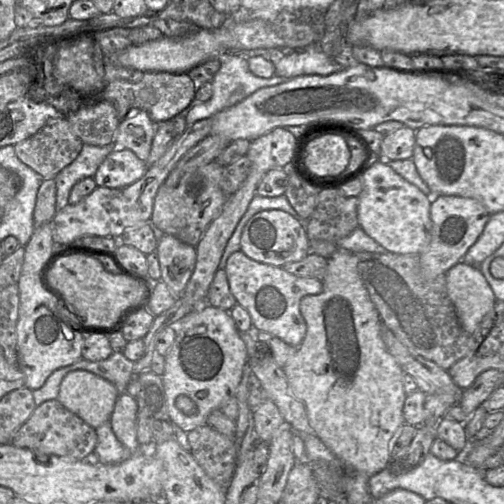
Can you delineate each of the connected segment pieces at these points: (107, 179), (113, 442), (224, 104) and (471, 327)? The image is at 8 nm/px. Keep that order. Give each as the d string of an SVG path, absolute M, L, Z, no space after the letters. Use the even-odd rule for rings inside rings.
M131 150L113 151L97 169L94 180L98 187L123 188L141 179L149 166Z
M110 421L102 424L95 431L97 445L94 452L84 460L100 464L119 464L131 456L130 451L115 436Z
M227 52L218 58L221 61L221 66L212 81L213 96L204 103L197 103L195 99L187 108L186 120L188 126L214 116L261 88L275 86L289 80L280 76L262 78L254 75L249 69L249 57L237 53ZM238 89L242 90L242 94L236 94Z
M462 260L445 274L446 290L464 331L473 335L497 299L479 267Z

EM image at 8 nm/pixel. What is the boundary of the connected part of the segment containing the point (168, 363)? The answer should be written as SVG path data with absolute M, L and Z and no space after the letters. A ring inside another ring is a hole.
M207 305L204 309L189 313L170 327L175 330L176 338L165 356L165 372L162 380L170 421L188 433L199 426L206 425L208 415L214 410L220 410L234 396L241 381L243 368L248 362L249 355L232 316L229 311L221 308ZM179 396L188 396L191 398L197 406L197 413L188 416L181 412L176 406Z

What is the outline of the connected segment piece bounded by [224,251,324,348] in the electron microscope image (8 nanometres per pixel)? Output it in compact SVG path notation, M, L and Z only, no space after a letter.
M241 251L229 257L224 270L231 293L237 303L249 312L254 328L298 348L307 330L300 312L300 301L305 296L320 294L324 288L323 282L315 278L298 277L282 267L257 262Z

